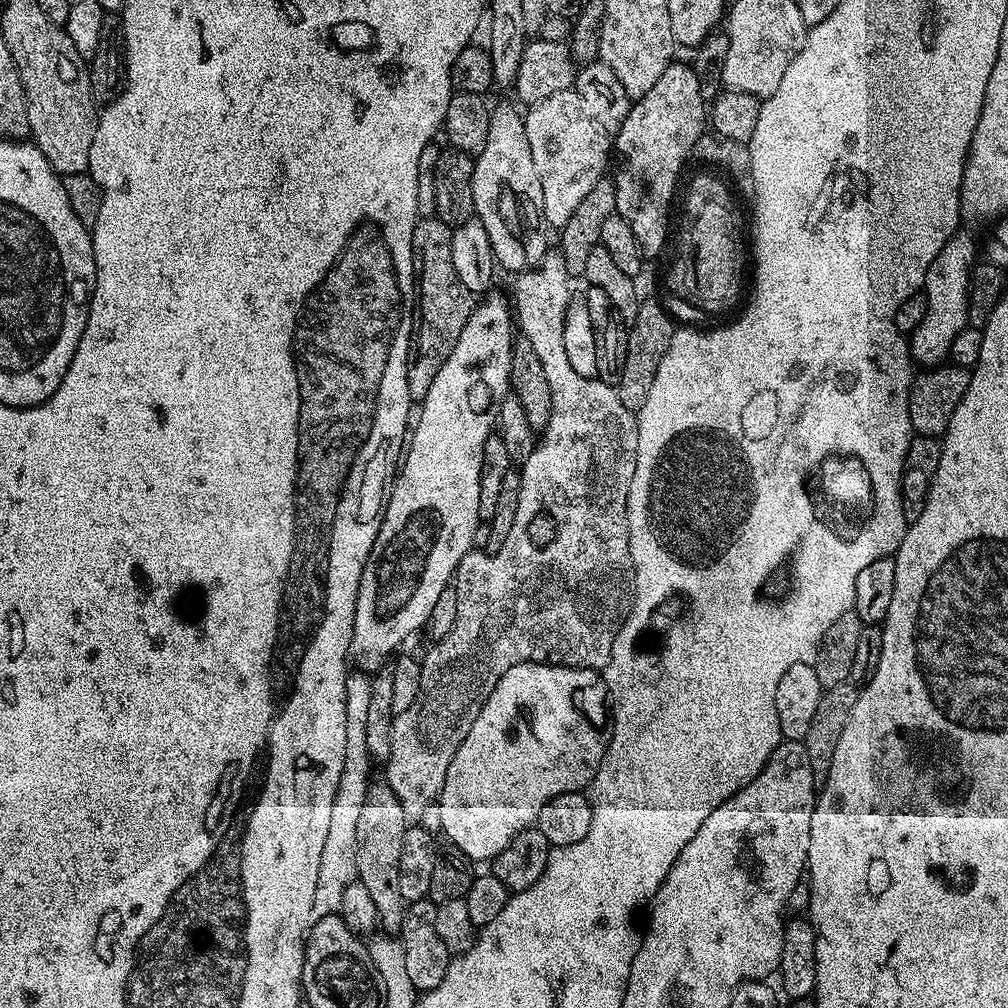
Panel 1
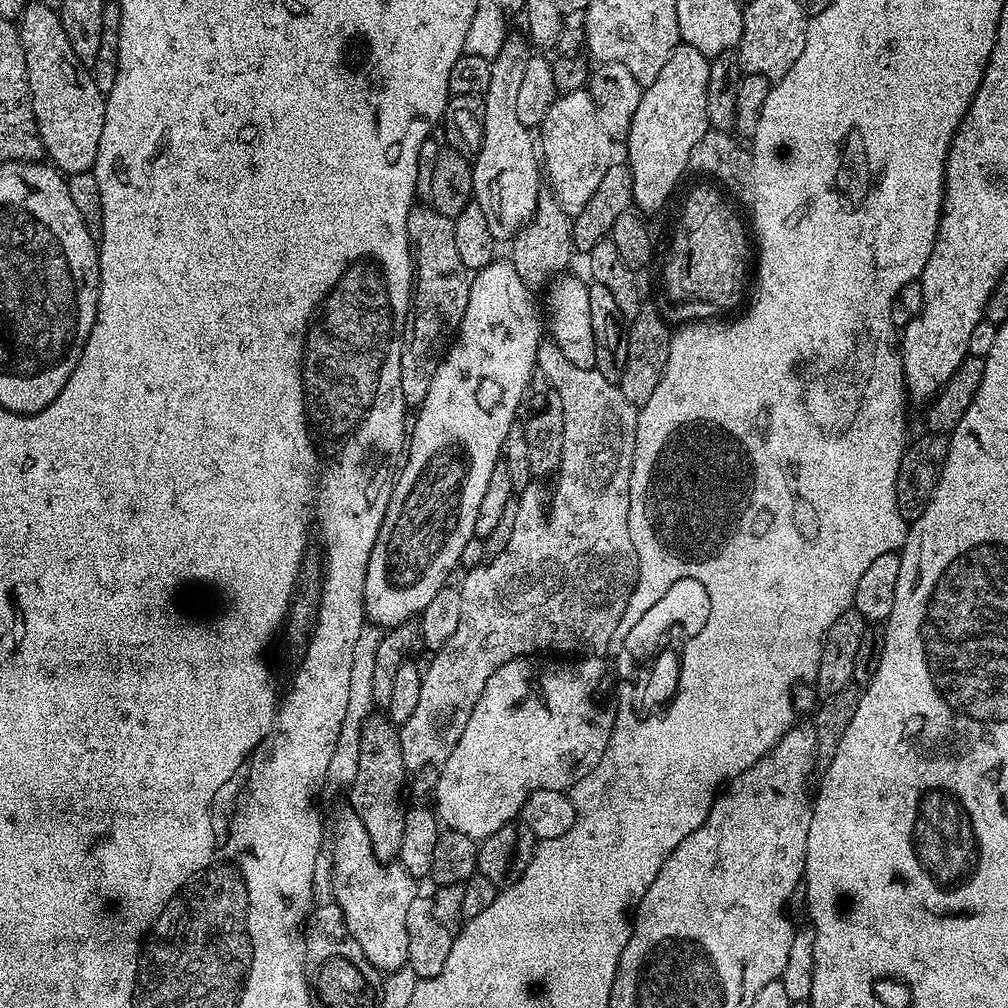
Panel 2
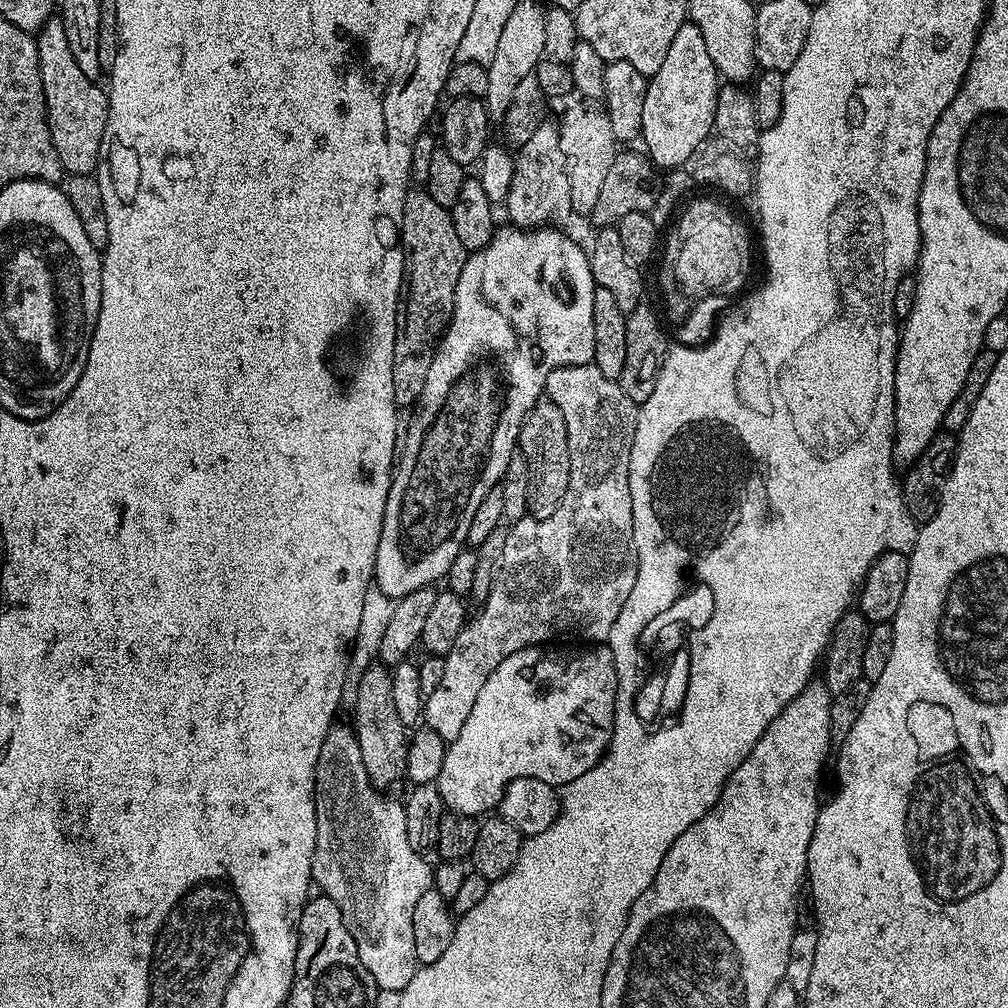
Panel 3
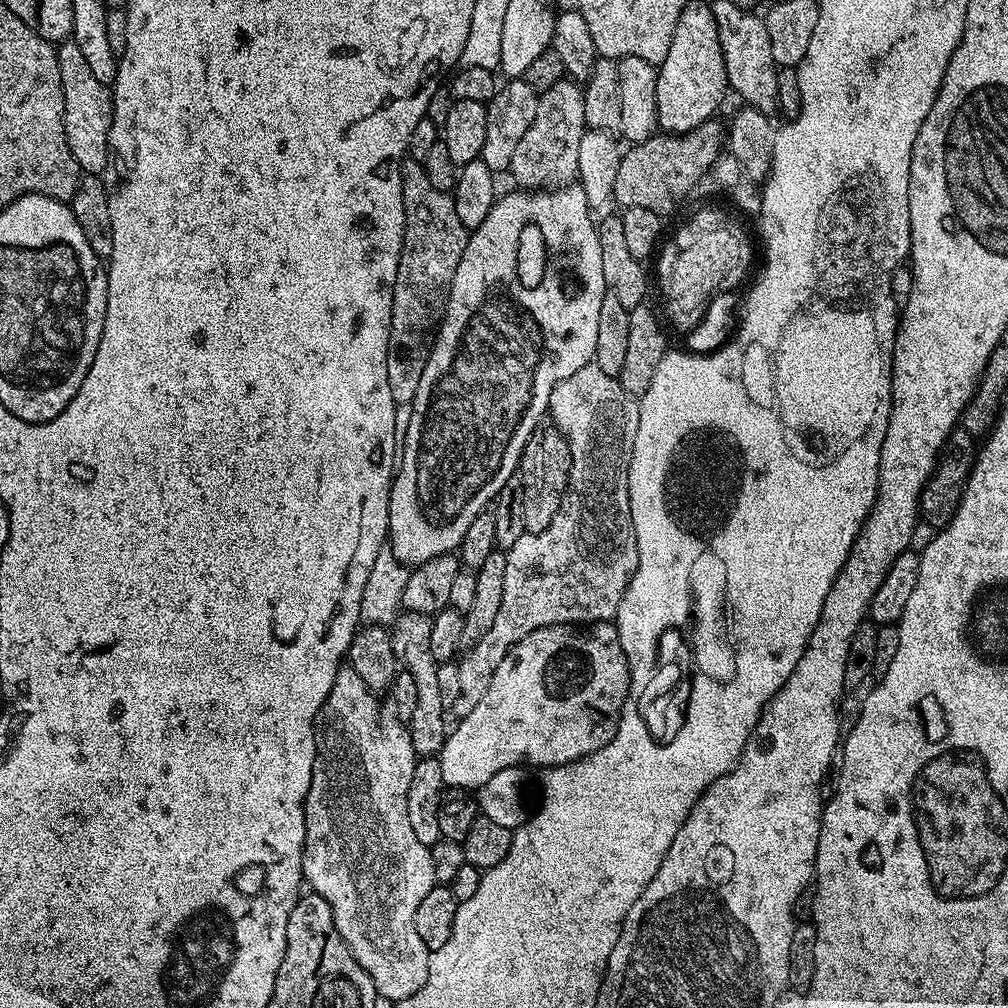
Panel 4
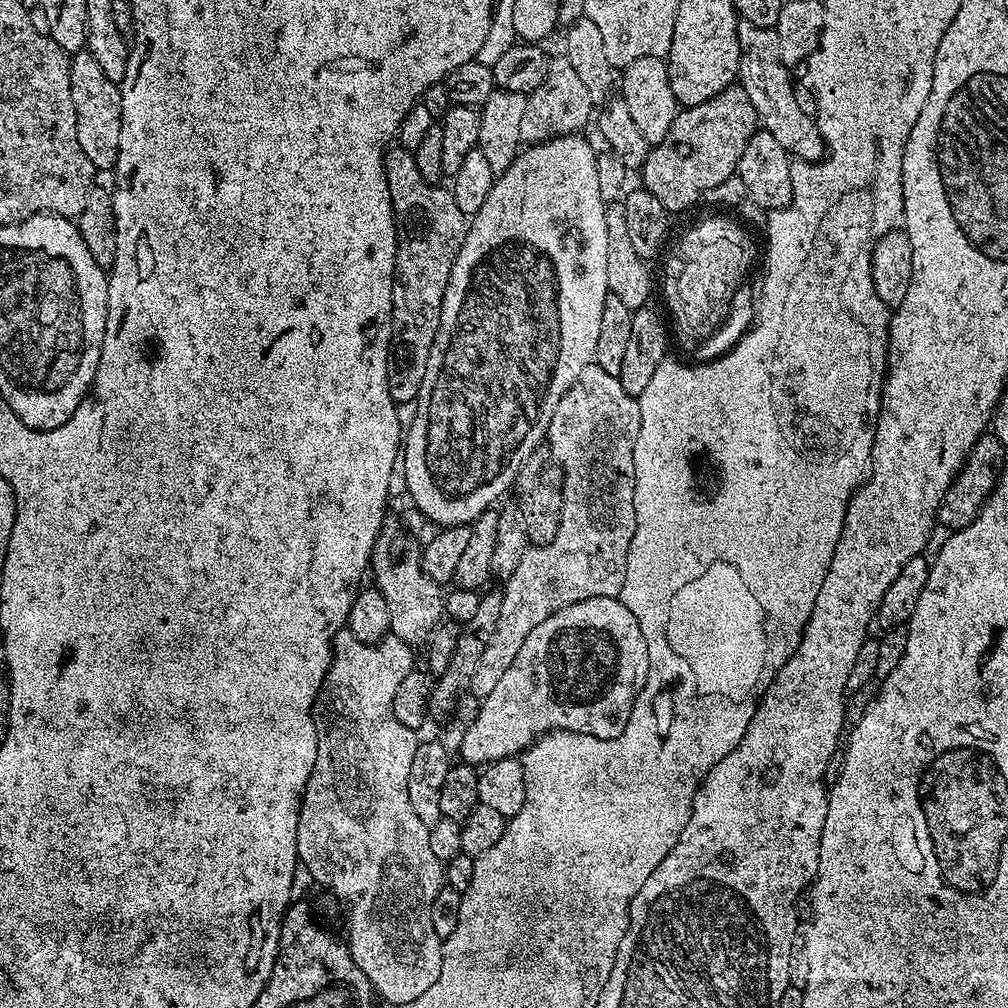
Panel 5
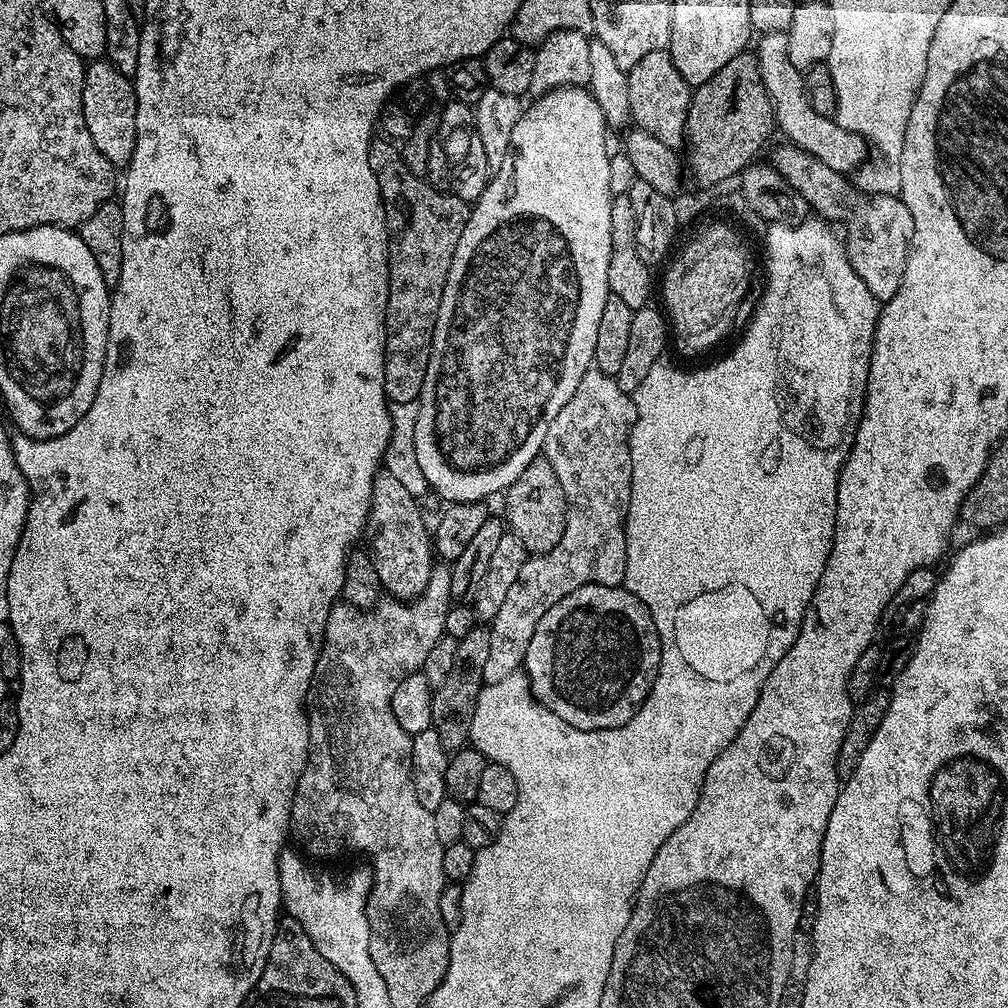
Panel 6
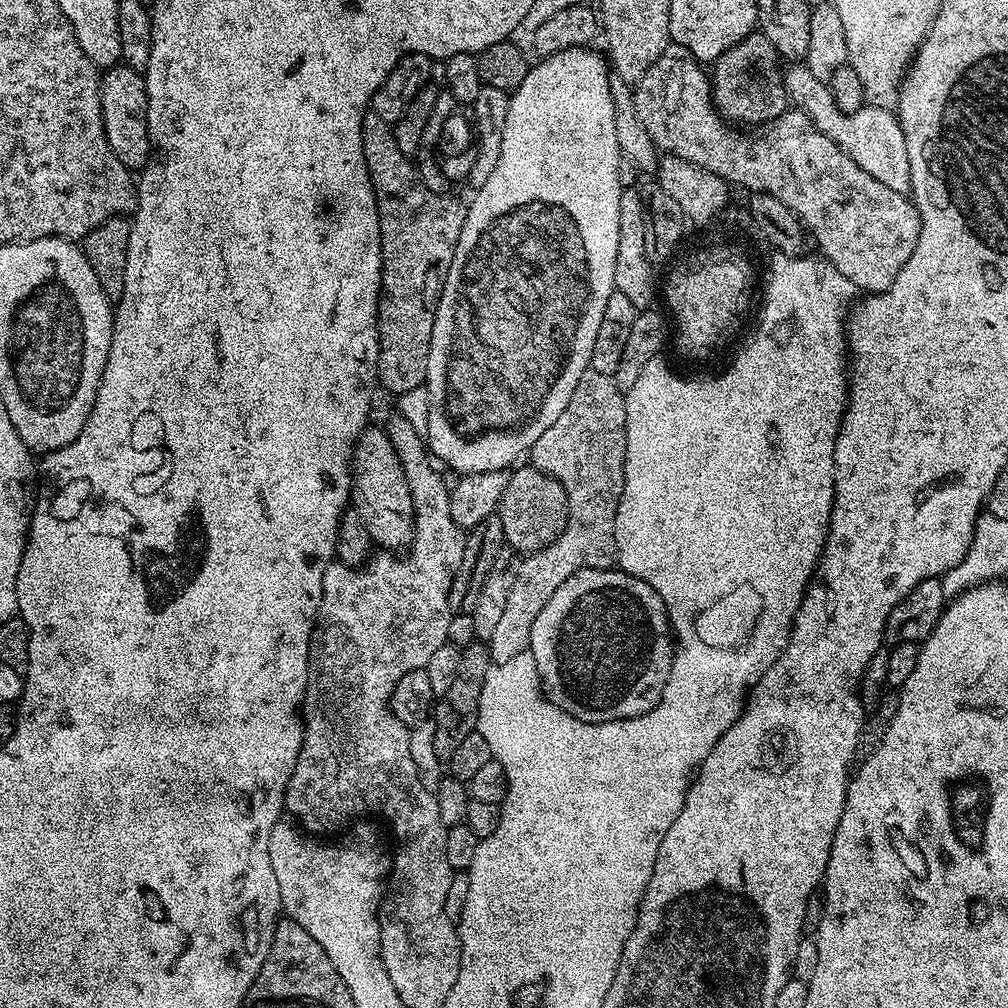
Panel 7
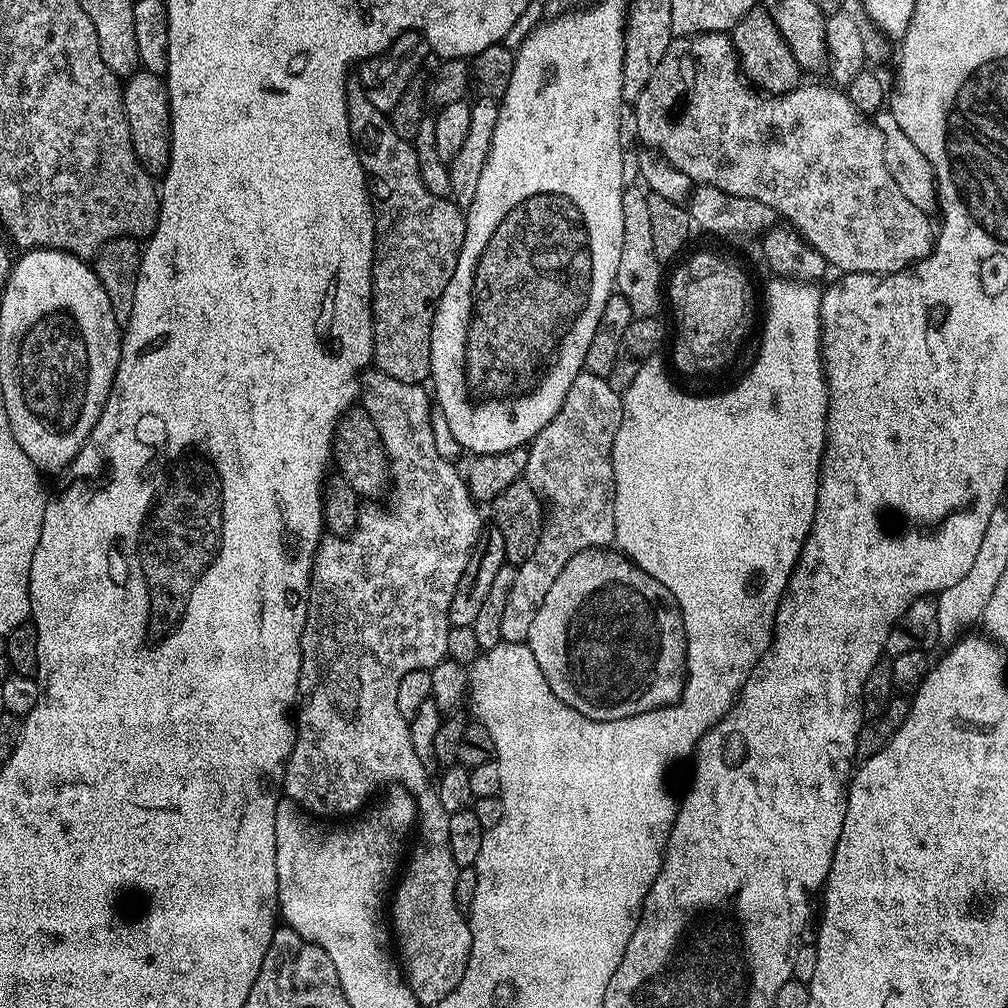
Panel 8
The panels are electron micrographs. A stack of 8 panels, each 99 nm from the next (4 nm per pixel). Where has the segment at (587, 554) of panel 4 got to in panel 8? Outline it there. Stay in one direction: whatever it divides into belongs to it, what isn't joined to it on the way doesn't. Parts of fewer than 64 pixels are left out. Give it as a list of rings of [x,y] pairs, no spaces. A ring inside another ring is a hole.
[[[582,371],[574,382],[570,382],[570,390],[566,390],[566,398],[554,414],[554,418],[527,445],[529,461],[526,463],[523,479],[528,481],[546,505],[544,529],[538,538],[538,546],[534,546],[534,554],[526,558],[516,569],[514,586],[510,586],[510,594],[506,598],[506,610],[502,610],[502,641],[505,644],[523,644],[530,634],[530,626],[534,626],[534,614],[538,614],[538,606],[546,602],[546,593],[554,586],[554,578],[562,574],[562,566],[574,558],[574,554],[585,552],[588,548],[608,548],[616,539],[614,530],[614,466],[612,465],[612,443],[618,434],[618,426],[622,422],[621,393],[610,387],[607,379]]]

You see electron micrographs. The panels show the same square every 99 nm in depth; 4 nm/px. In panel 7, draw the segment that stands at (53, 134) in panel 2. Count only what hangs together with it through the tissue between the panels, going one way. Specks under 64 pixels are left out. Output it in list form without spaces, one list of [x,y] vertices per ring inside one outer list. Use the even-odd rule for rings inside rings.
[[[123,62],[107,69],[100,77],[100,105],[102,106],[102,123],[104,123],[106,142],[118,158],[118,162],[122,162],[129,170],[143,169],[153,155],[152,143],[148,137],[148,95],[143,75]]]

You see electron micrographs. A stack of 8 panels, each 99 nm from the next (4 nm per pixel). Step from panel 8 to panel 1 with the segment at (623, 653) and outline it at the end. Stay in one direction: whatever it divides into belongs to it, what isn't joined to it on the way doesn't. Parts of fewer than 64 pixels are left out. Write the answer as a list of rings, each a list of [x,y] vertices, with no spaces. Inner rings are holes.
[[[519,664],[510,666],[502,678],[498,678],[498,686],[490,694],[490,698],[482,706],[478,718],[474,718],[474,726],[470,726],[470,734],[458,746],[458,754],[454,754],[454,762],[450,762],[450,770],[446,770],[446,782],[442,786],[438,797],[440,804],[440,824],[444,827],[444,832],[453,840],[455,851],[464,853],[469,861],[484,860],[490,862],[499,852],[506,850],[506,846],[524,828],[531,828],[539,821],[540,811],[552,798],[558,794],[567,792],[579,792],[587,789],[591,785],[594,774],[598,766],[602,766],[602,758],[608,749],[608,736],[599,728],[592,724],[592,716],[588,712],[583,712],[576,705],[576,696],[580,700],[596,700],[602,696],[602,676],[595,668],[567,668],[561,664]]]

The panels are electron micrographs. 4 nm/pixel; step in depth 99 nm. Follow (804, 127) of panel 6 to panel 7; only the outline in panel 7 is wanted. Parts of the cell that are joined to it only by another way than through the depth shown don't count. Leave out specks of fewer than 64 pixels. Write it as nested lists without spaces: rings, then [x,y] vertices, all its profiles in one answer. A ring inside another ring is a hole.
[[[792,62],[784,68],[784,85],[789,101],[799,111],[806,113],[812,119],[812,125],[826,134],[826,138],[830,138],[848,157],[858,162],[858,166],[862,166],[870,178],[878,178],[882,186],[903,196],[911,193],[910,154],[895,111],[863,106],[856,113],[841,112],[835,104],[831,87],[825,81],[814,78],[804,62]]]

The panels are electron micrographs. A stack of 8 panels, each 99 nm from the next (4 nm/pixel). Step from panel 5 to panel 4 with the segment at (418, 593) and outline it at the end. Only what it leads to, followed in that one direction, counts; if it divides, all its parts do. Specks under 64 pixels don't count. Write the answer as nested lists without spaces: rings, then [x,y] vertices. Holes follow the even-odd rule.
[[[400,614],[391,625],[391,645],[399,667],[410,674],[417,687],[417,705],[414,706],[412,719],[407,723],[411,734],[411,745],[419,757],[433,756],[439,753],[448,733],[444,720],[444,700],[440,684],[440,666],[430,654],[431,615]]]

